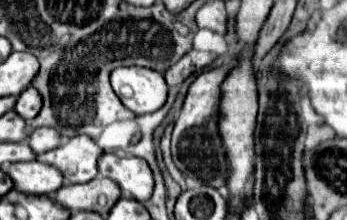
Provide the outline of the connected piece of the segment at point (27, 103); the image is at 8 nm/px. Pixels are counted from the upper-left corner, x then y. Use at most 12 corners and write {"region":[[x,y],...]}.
{"region":[[28,87],[16,101],[16,113],[30,121],[40,111],[40,93]]}

